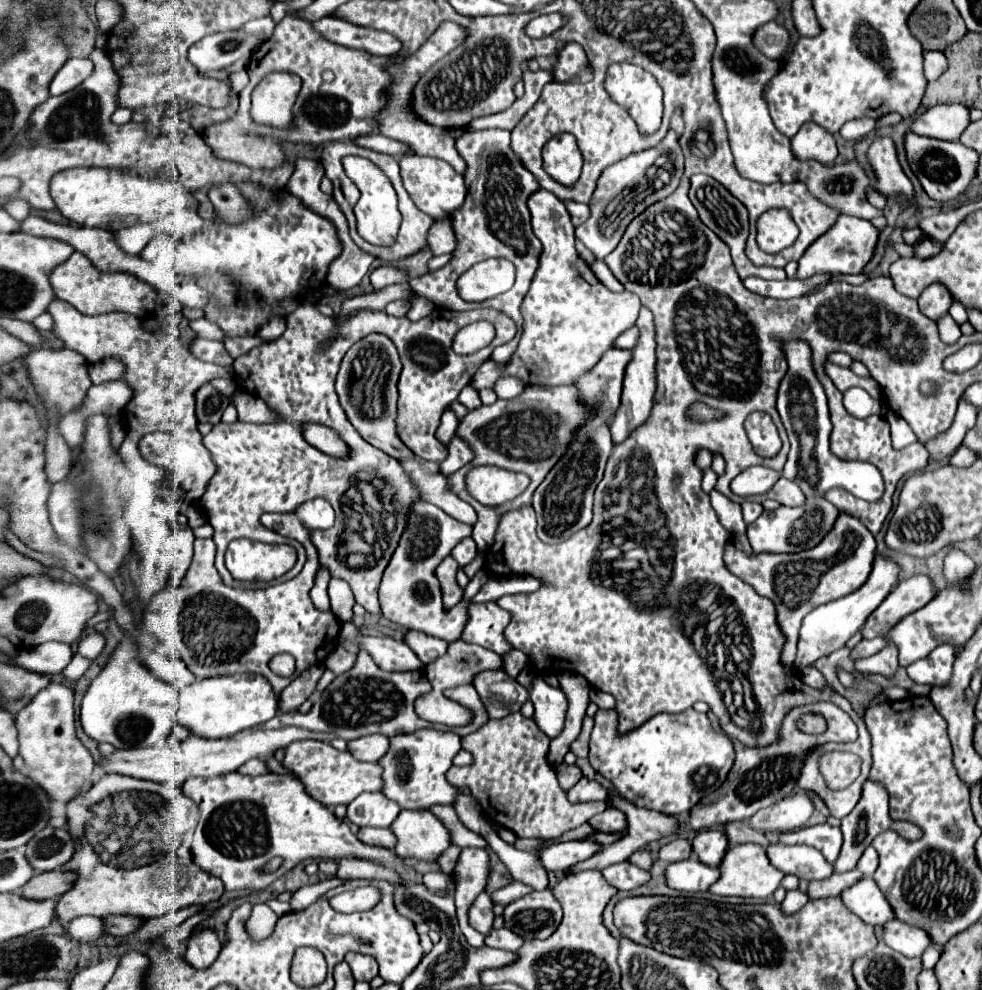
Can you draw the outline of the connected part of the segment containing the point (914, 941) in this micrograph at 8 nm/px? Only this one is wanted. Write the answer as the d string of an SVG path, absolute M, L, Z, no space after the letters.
M896 918L884 924L884 942L904 956L922 956L930 944L928 934L922 928L904 924Z

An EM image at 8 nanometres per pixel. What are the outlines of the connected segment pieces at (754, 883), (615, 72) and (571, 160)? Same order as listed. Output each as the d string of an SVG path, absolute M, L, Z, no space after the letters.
M740 844L730 846L718 866L720 878L710 886L712 894L718 896L752 896L752 898L768 898L780 886L784 872L776 870L766 856L766 850L758 844Z
M626 62L612 64L608 68L604 88L610 94L610 98L618 100L618 104L627 109L642 134L652 134L658 130L660 120L662 120L662 88L650 72Z
M568 132L552 136L542 150L544 170L564 186L572 186L582 170L582 154L576 138Z

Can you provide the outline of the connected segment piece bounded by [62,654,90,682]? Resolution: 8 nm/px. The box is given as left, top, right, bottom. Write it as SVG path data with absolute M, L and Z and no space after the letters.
M74 656L72 658L72 662L62 670L62 676L66 678L66 680L70 680L70 682L76 682L86 670L88 670L88 666L90 666L90 660L86 660L86 658L82 658L82 656Z

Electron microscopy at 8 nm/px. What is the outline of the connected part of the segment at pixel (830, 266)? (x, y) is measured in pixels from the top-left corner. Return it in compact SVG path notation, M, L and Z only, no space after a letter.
M840 216L832 228L814 240L804 256L798 262L798 278L810 278L818 272L832 272L832 274L860 274L864 266L872 260L876 244L878 244L880 230L870 222L854 216Z

